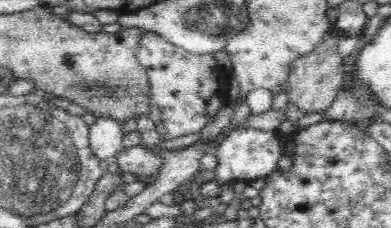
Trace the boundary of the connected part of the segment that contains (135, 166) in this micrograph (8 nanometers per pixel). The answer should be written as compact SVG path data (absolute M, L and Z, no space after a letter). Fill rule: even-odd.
M141 144L123 149L113 159L121 172L136 174L140 179L150 180L162 166L162 160Z

